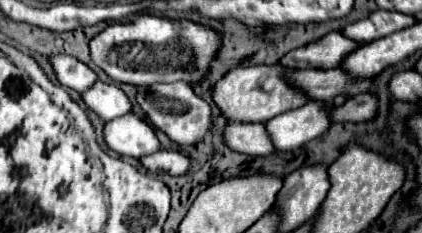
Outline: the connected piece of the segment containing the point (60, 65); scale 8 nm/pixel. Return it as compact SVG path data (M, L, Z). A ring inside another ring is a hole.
M55 56L51 58L51 64L59 82L67 88L77 90L79 94L87 92L97 84L97 74L73 56Z

